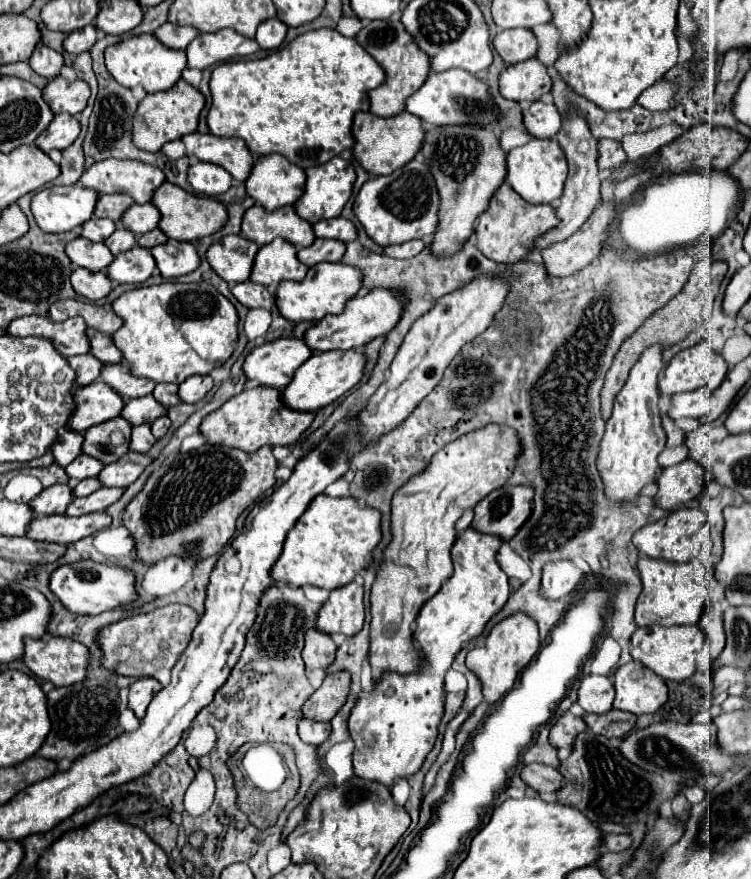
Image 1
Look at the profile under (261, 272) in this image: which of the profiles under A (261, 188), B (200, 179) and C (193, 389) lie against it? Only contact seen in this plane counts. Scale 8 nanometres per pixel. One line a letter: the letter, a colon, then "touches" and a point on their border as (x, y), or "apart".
A: apart
B: apart
C: apart

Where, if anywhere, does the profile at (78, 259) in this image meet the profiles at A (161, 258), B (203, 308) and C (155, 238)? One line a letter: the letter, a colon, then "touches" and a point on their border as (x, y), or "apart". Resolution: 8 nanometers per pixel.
A: apart
B: apart
C: apart

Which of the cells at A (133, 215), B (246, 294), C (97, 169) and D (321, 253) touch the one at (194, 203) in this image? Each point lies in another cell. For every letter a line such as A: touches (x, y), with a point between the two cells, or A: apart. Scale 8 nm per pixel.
A: touches (159, 212)
B: apart
C: touches (157, 188)
D: apart

